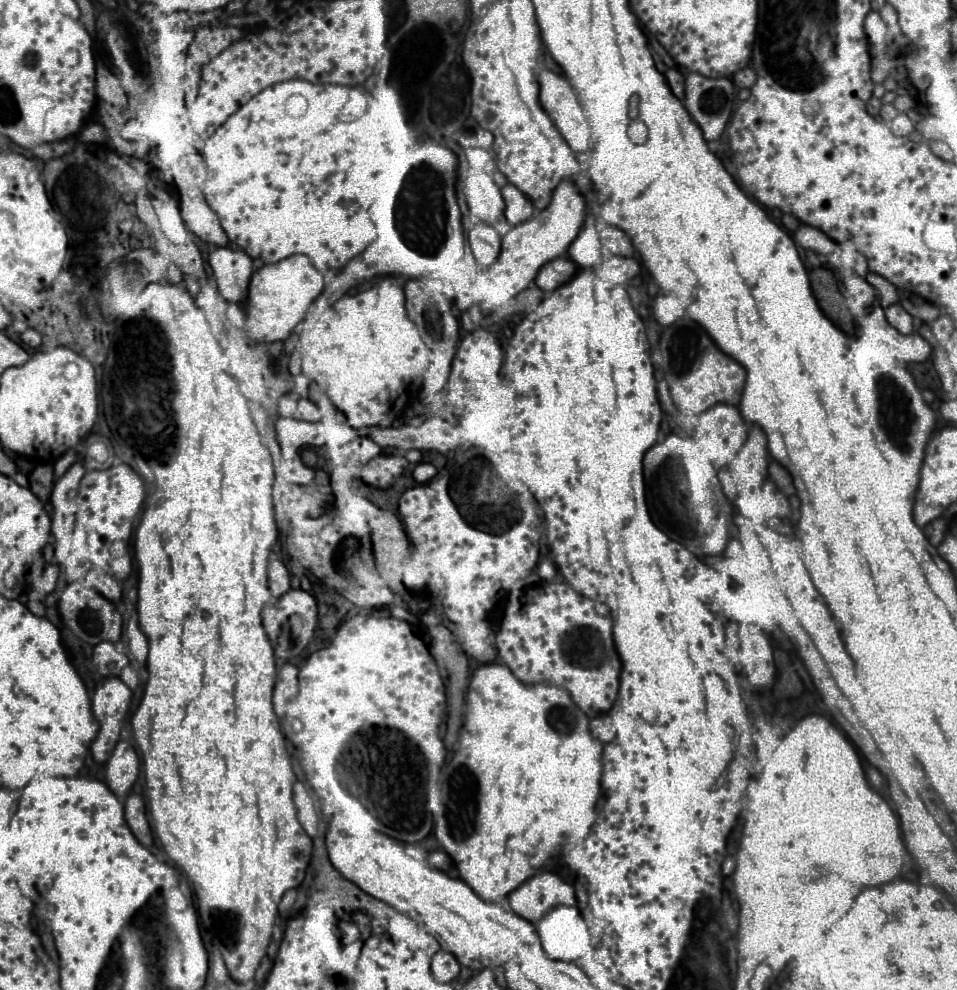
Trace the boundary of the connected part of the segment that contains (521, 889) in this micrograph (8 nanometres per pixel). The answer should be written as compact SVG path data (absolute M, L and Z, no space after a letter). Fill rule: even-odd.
M538 872L512 890L508 902L518 916L536 924L556 904L576 906L576 894L574 888L554 872Z

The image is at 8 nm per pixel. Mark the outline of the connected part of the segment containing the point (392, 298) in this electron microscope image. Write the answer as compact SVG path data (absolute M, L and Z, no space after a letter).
M386 276L364 292L342 296L318 318L316 326L308 334L306 356L326 376L326 396L346 414L348 424L354 428L372 424L390 426L394 422L394 400L404 394L412 382L420 380L428 366L428 348L404 308L404 282L404 276Z

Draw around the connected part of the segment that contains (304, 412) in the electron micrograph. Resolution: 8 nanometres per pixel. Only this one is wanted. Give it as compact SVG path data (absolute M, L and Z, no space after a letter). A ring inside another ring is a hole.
M302 398L298 402L298 410L296 410L296 416L298 420L306 420L306 422L318 422L320 420L320 410L314 402L310 402L308 398Z

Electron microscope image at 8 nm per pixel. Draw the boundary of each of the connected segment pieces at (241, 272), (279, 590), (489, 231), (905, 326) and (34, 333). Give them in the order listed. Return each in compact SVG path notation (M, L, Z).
M216 248L208 258L218 290L226 302L244 302L248 298L248 284L252 276L252 258L242 250Z
M272 560L268 564L268 582L270 582L270 592L274 598L280 598L290 590L290 574L282 562Z
M476 222L468 234L468 244L470 250L474 254L474 258L478 260L478 264L482 268L486 268L488 264L492 264L496 260L496 256L500 254L500 236L494 230L494 226L484 224L484 222Z
M894 304L894 306L888 306L884 310L886 314L886 320L900 332L900 334L912 334L914 332L914 318L900 306L900 304Z
M28 328L20 338L22 338L22 342L24 342L26 346L30 346L30 348L38 348L38 346L42 344L42 334L40 334L38 330L34 330L34 328Z

